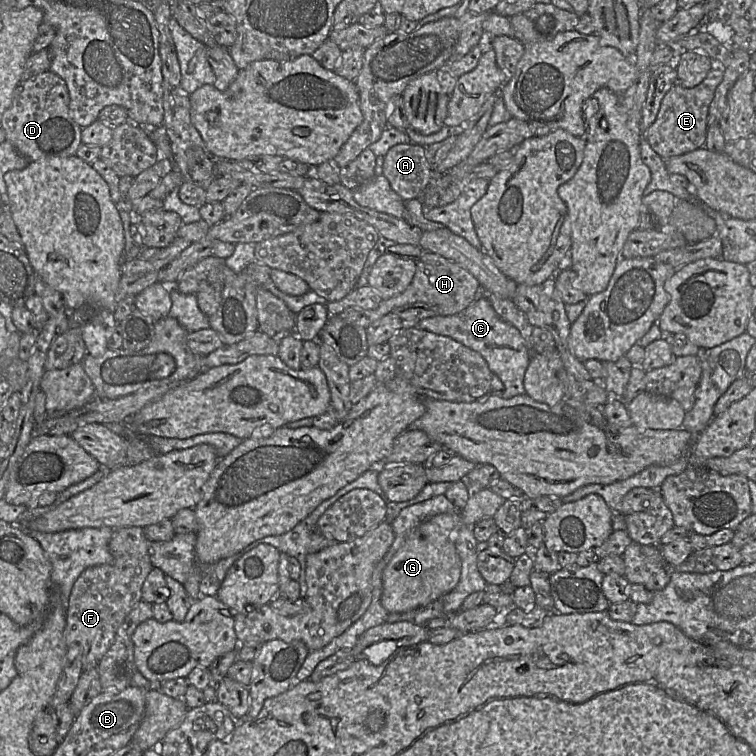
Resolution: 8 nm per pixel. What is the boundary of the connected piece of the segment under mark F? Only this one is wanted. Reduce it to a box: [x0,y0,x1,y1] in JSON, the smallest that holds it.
[64,527,153,671]

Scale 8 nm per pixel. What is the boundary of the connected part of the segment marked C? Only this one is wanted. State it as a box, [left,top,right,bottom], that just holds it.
[418,288,532,399]

